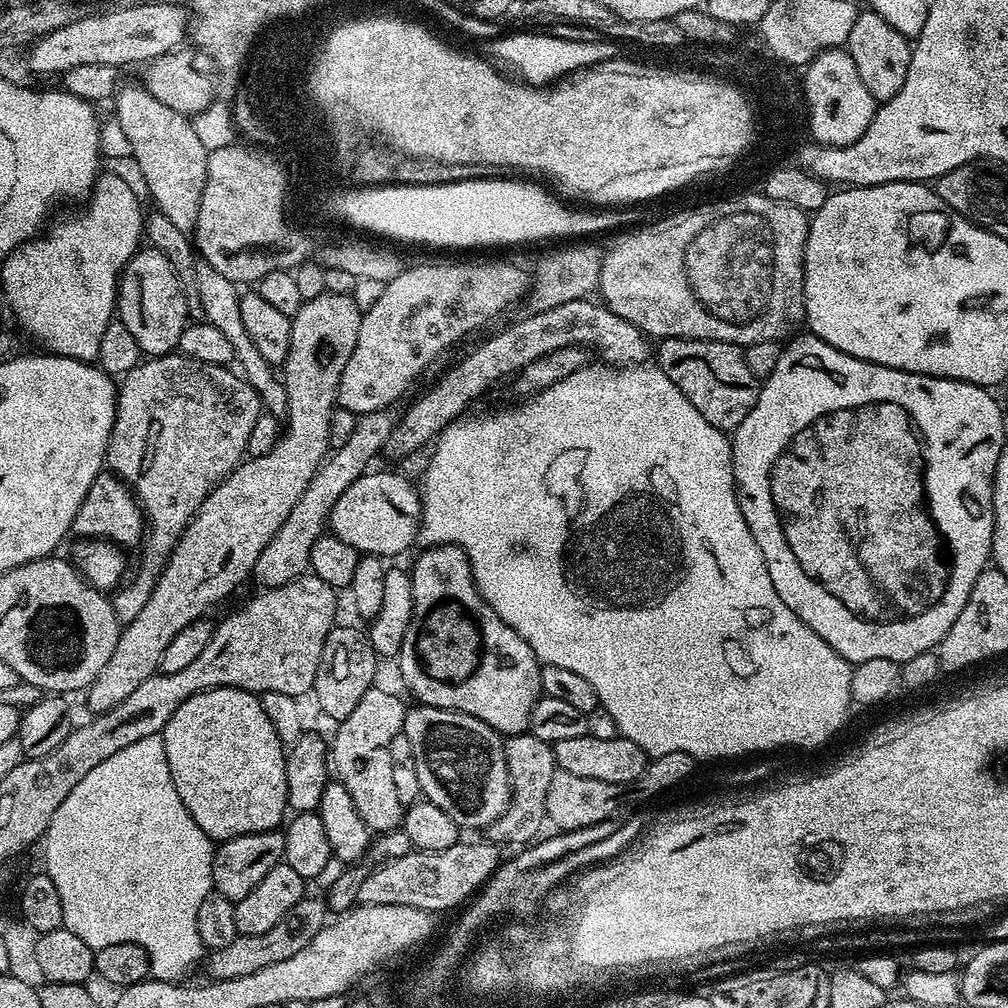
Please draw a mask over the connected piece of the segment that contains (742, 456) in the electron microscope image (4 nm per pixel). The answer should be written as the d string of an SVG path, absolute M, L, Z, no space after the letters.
M811 334L799 336L789 339L781 347L778 366L774 366L774 374L770 374L767 380L760 384L756 405L750 410L750 414L746 414L746 418L742 418L742 422L730 436L732 473L736 479L736 496L740 500L742 518L746 518L746 526L750 526L750 534L754 534L754 542L758 542L758 550L762 550L766 558L766 570L770 570L770 582L774 582L774 590L778 590L778 598L782 598L782 602L786 602L786 606L790 606L790 610L794 610L794 614L798 614L798 618L802 618L802 622L806 622L806 626L810 626L810 630L814 630L814 634L818 634L822 642L829 644L839 656L846 658L849 664L855 666L872 658L888 658L903 662L923 652L933 651L946 634L946 630L954 626L954 618L962 614L962 606L966 606L966 598L970 598L970 590L974 590L974 582L978 582L978 574L982 574L990 564L994 534L994 474L998 466L998 458L1002 454L1002 446L1006 443L1004 412L1000 409L999 402L991 396L993 393L977 384L967 384L961 380L947 380L937 376L923 376L913 372L903 372L897 368L887 368L881 364L871 364L830 346L817 336Z

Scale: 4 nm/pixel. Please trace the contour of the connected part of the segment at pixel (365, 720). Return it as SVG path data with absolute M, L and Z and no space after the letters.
M373 686L362 694L358 706L345 720L339 721L336 737L330 740L330 764L335 779L354 798L354 807L362 814L369 833L383 834L399 829L404 822L405 801L400 801L400 788L396 785L396 768L392 765L392 739L404 730L403 704L392 692Z

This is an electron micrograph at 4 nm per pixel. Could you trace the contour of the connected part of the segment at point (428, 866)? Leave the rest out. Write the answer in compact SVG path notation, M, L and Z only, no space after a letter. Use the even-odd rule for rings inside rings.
M461 842L450 850L411 850L404 857L385 859L381 868L373 867L358 891L360 904L374 906L414 906L433 914L459 909L487 883L502 863L500 852L492 844Z

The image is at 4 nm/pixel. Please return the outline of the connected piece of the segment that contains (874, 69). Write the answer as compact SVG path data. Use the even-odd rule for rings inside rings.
M871 10L857 11L846 51L854 58L854 66L858 66L858 75L866 85L866 90L870 90L870 94L878 102L894 98L894 94L902 90L902 82L906 82L906 70L910 70L912 44L909 37L894 30L894 26L890 26L890 22L882 18L882 14Z

